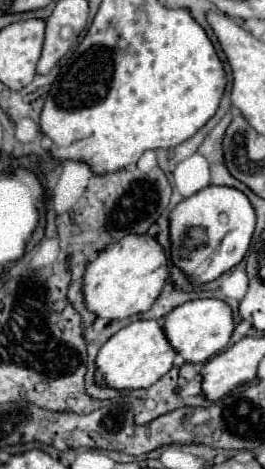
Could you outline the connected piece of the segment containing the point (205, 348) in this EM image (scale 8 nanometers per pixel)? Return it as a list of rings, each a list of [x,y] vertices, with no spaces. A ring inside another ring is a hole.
[[[205,297],[205,299],[193,299],[177,309],[173,309],[165,323],[163,329],[167,333],[169,343],[175,347],[179,355],[185,357],[187,363],[203,363],[209,361],[211,357],[219,355],[231,341],[231,335],[235,331],[235,319],[233,319],[233,309],[217,299],[217,297]]]

